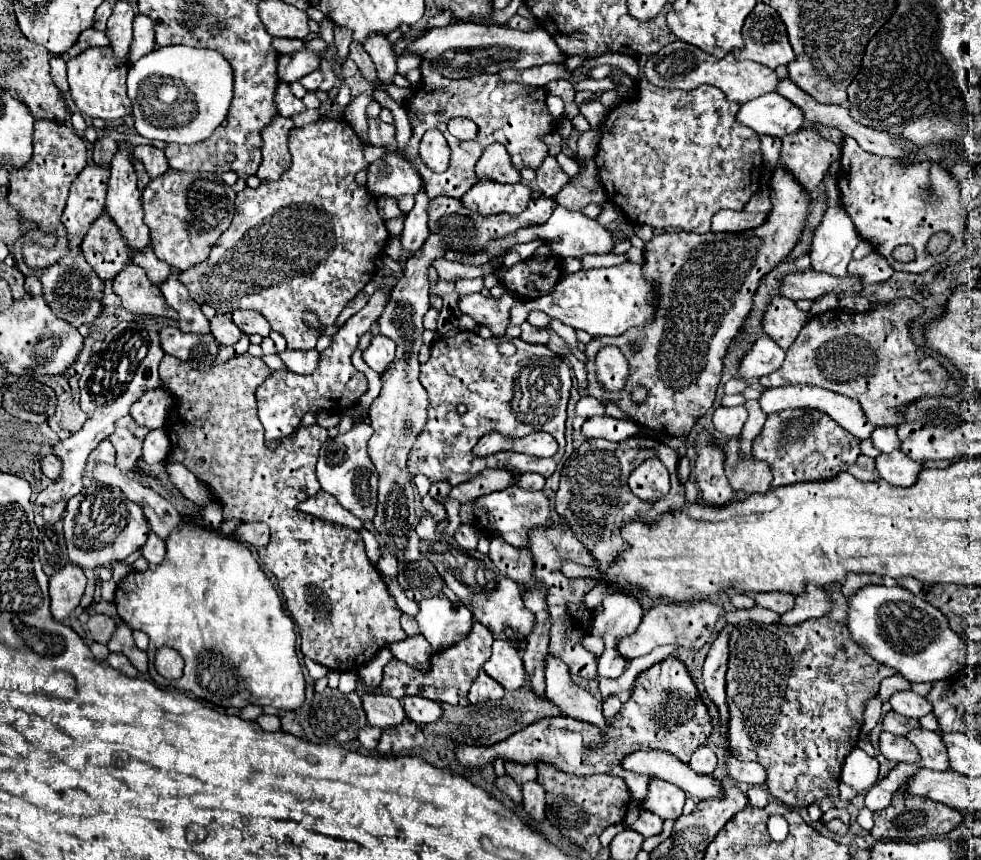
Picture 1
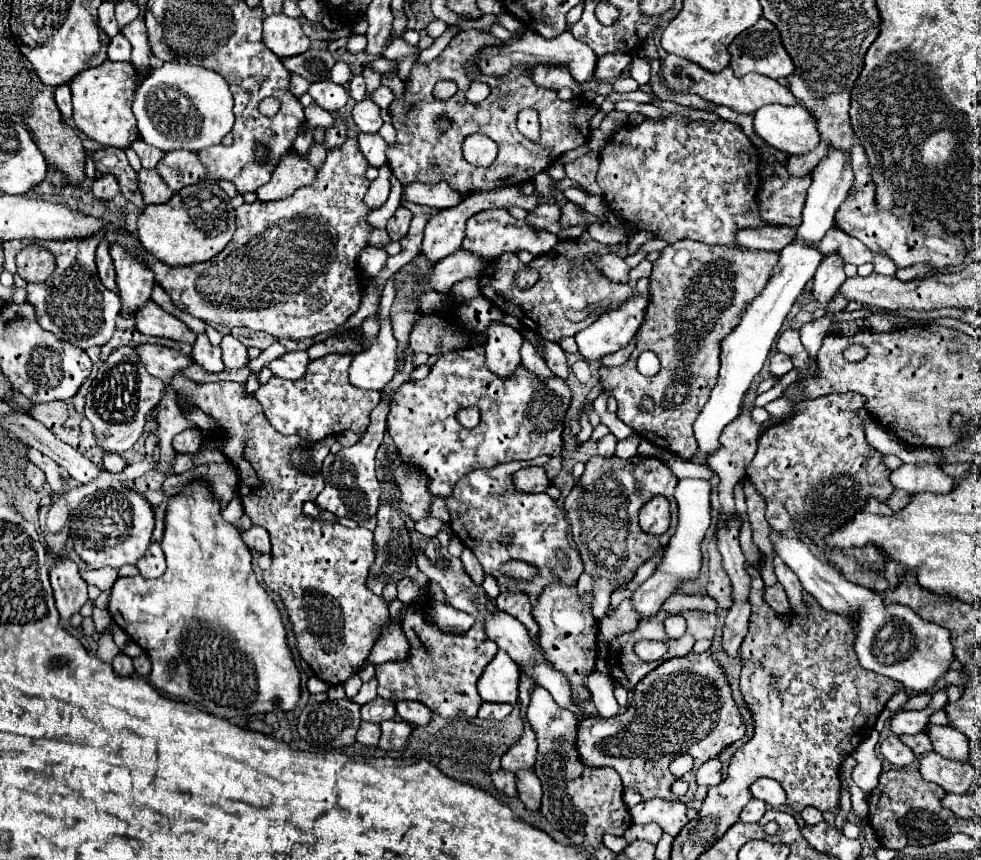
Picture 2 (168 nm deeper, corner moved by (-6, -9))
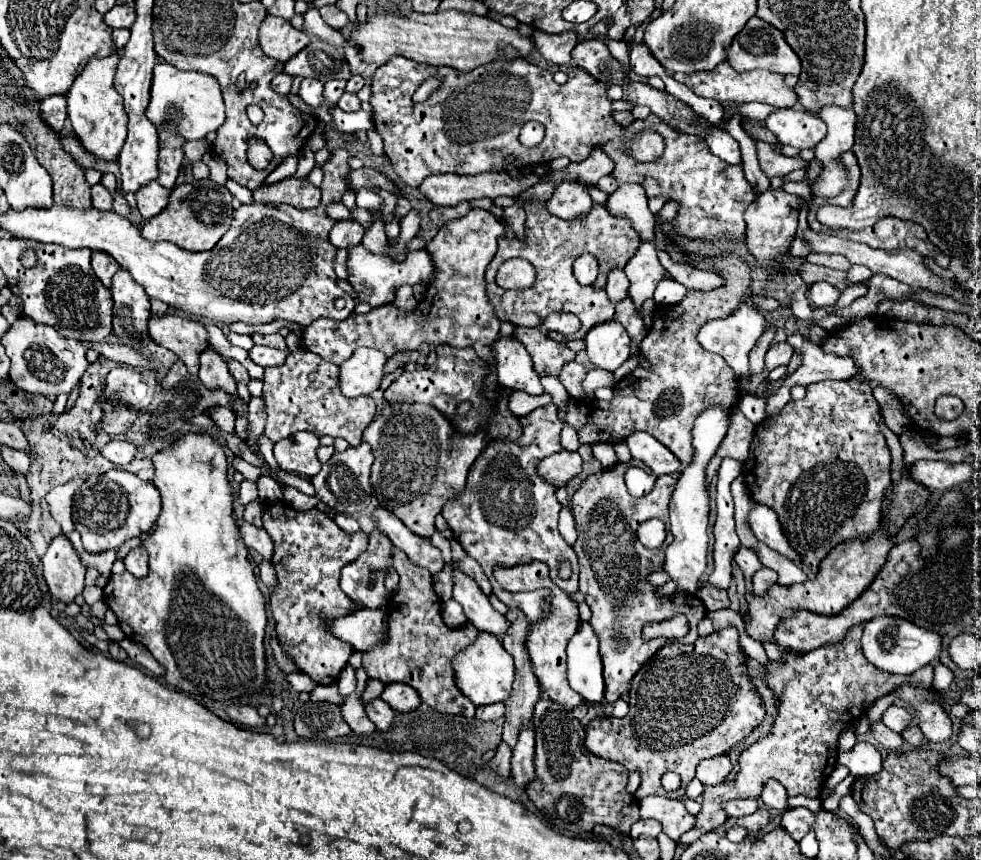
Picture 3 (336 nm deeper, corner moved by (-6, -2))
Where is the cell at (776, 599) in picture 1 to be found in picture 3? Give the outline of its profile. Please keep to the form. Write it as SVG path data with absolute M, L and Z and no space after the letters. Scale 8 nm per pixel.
M765 566L753 574L753 590L757 596L763 596L775 582L777 582L777 572L773 572Z

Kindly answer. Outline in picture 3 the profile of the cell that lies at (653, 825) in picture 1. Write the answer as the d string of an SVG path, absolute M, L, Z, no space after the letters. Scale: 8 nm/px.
M637 820L633 826L631 826L631 838L637 838L641 834L647 834L647 836L659 836L661 832L661 824L657 820Z

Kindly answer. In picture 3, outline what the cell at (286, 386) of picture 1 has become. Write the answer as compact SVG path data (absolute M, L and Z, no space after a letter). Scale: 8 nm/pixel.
M307 350L289 352L285 364L265 368L263 380L263 400L267 408L265 436L271 442L279 442L281 438L289 438L299 430L307 430L315 436L343 438L349 442L349 446L361 444L361 432L375 416L375 402L369 396L345 398L339 392L337 372L339 366Z

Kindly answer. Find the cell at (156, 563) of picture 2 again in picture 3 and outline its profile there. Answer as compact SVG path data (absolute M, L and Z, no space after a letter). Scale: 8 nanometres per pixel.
M143 546L133 548L133 550L125 556L123 564L125 564L125 570L131 572L135 578L147 576L147 572L149 572L149 566L147 566L147 550L145 550Z

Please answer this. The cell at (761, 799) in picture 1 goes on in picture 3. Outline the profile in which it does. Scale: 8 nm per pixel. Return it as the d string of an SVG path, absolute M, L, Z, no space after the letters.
M729 800L727 804L723 804L723 810L727 816L747 816L747 814L753 814L757 810L757 800Z

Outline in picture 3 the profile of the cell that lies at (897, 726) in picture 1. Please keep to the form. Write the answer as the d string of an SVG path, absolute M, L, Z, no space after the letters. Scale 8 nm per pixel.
M909 726L907 730L901 732L901 736L903 736L903 740L905 740L907 744L911 744L913 748L923 748L923 746L925 746L925 736L923 736L923 732L919 730L919 726Z

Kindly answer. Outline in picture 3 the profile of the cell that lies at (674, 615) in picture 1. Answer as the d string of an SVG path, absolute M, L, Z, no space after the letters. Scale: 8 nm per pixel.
M631 460L627 464L617 464L611 470L589 476L581 488L573 494L571 512L577 524L579 538L573 546L579 558L579 592L585 594L585 602L591 608L591 626L599 636L599 654L603 660L603 680L605 680L605 700L599 706L613 704L621 698L631 684L637 670L667 642L665 638L645 640L641 628L647 622L659 622L675 614L683 614L689 620L689 634L681 638L681 644L693 644L697 640L697 622L705 616L703 602L693 594L673 592L673 596L657 596L657 588L649 584L647 576L659 572L665 562L665 548L673 536L667 536L661 548L649 550L637 538L637 528L641 522L659 518L669 526L669 500L673 494L673 484L677 480L669 474L657 476L653 490L643 498L633 498L625 486L625 472L629 466L643 468L641 460Z

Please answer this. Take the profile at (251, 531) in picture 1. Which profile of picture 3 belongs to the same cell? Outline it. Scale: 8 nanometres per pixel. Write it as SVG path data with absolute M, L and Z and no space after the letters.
M261 498L249 502L249 504L245 506L245 514L243 514L243 518L245 518L247 522L255 524L255 526L263 526L263 520L261 520L261 504L263 504Z

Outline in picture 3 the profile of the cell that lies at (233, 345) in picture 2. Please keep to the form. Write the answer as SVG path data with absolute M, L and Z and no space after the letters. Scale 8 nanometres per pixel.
M231 360L227 366L229 366L231 376L233 376L237 382L245 382L245 384L249 382L249 374L247 374L247 370L245 370L237 360Z

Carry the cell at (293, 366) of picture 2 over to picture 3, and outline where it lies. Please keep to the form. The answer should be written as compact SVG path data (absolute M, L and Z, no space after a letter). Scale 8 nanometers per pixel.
M253 346L253 348L249 350L249 358L251 358L255 364L263 366L263 368L283 364L283 362L285 362L285 356L287 356L285 352L275 350L275 348L267 348L267 346Z

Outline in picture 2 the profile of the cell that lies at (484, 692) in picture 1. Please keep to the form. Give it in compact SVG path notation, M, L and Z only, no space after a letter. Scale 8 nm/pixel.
M483 703L479 707L479 715L481 719L505 719L511 713L511 705L507 703Z

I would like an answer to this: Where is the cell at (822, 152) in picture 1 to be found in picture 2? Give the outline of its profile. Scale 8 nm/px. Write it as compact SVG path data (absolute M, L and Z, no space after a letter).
M807 173L803 177L789 175L787 179L779 179L775 175L769 175L763 181L763 185L759 189L759 197L757 197L761 219L767 221L767 223L775 223L775 225L797 227L801 223L801 211L803 211L803 205L805 205L805 195L807 195L809 183L811 183L811 173Z

